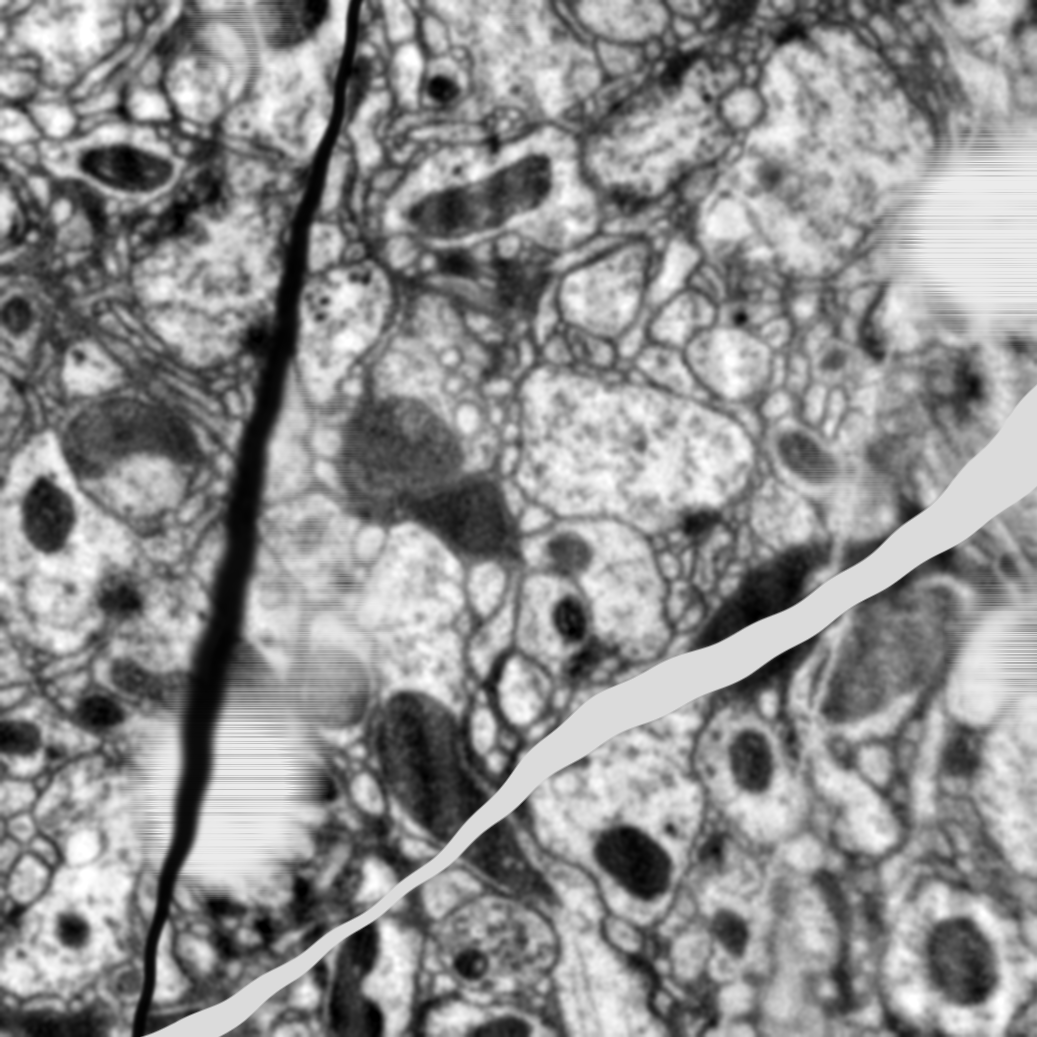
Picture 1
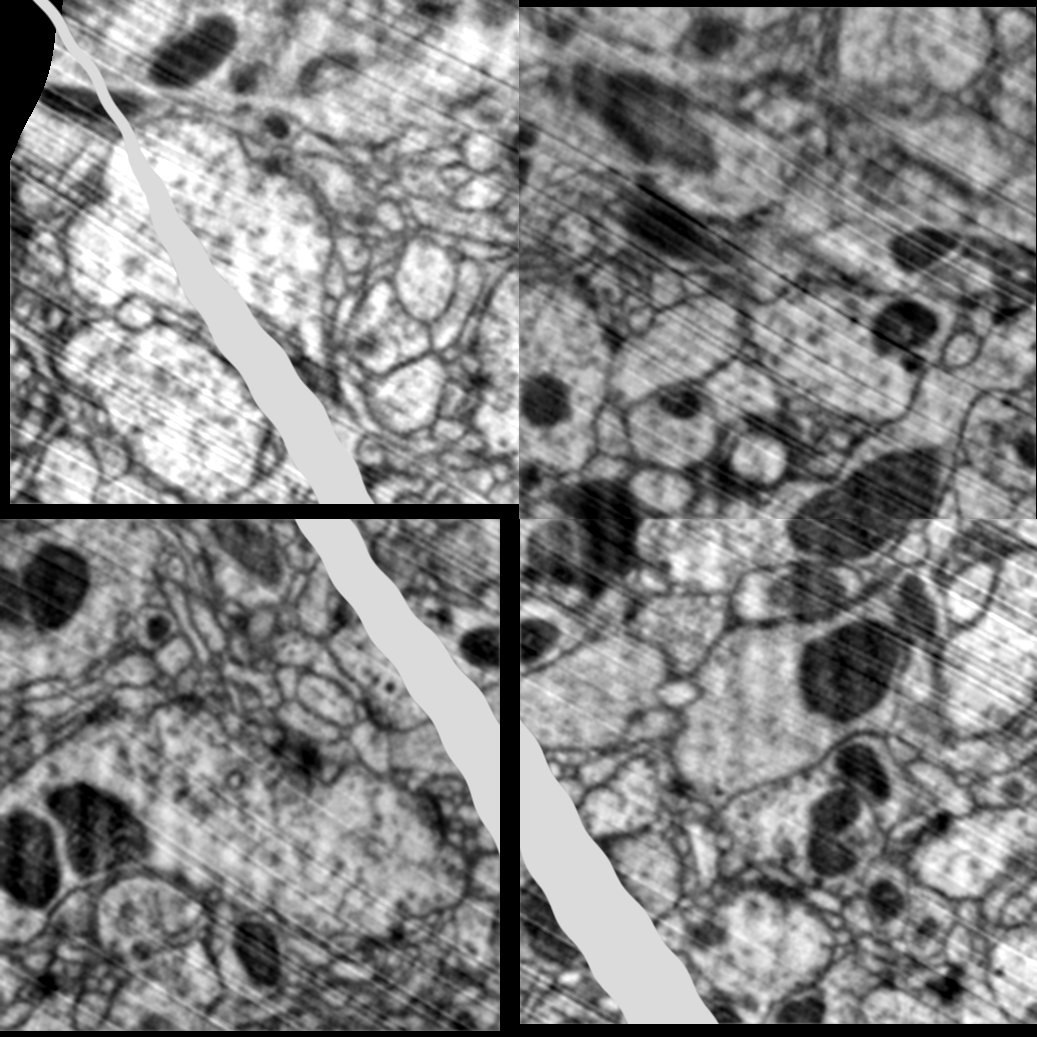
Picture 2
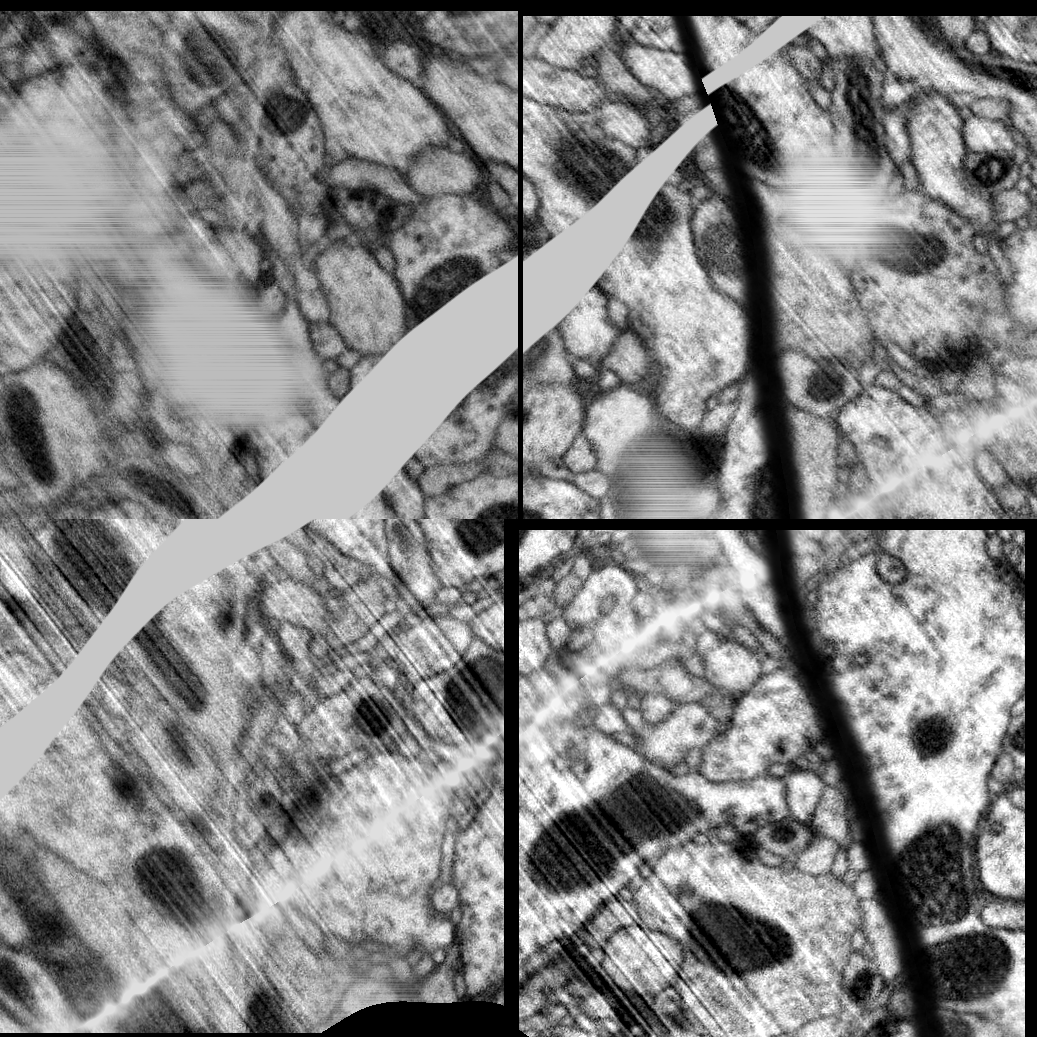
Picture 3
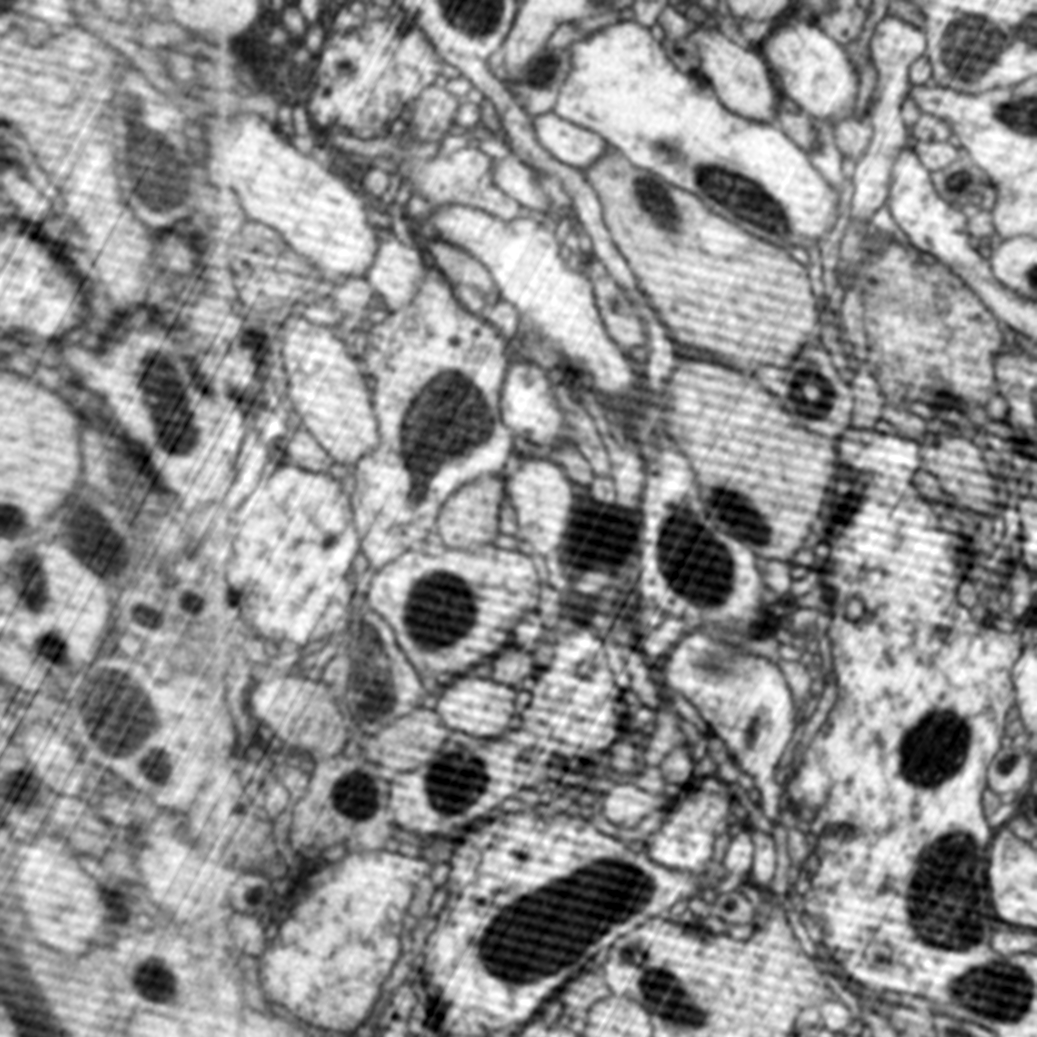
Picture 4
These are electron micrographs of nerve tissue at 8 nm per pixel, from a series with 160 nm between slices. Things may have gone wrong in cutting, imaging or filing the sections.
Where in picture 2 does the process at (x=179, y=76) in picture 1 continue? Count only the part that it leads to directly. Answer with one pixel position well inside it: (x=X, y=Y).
(x=175, y=919)

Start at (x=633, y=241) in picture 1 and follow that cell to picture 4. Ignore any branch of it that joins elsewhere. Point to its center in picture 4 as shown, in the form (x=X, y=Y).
(x=479, y=707)

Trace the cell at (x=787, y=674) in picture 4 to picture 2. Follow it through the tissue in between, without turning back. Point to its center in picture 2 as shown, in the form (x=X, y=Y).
(x=290, y=715)

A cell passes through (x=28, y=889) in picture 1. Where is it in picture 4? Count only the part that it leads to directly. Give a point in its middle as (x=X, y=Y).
(x=895, y=45)

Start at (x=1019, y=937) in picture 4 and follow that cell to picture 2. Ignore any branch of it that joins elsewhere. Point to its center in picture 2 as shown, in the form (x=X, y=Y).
(x=73, y=917)

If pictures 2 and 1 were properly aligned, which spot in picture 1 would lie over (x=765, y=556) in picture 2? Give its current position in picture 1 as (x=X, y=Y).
(x=389, y=659)

